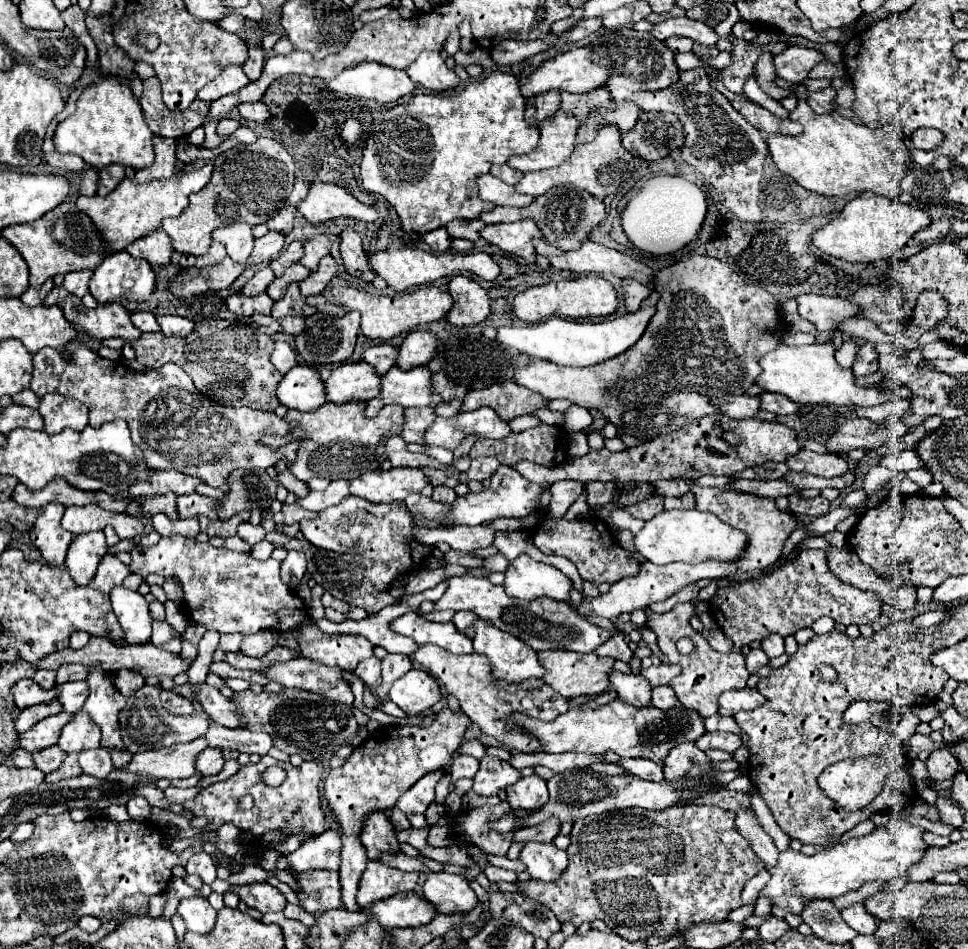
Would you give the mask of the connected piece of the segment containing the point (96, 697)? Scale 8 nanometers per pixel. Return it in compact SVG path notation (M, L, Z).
M91 666L91 674L87 678L89 684L89 698L83 704L83 708L89 712L89 716L93 718L93 722L97 722L101 726L101 748L105 750L119 750L123 752L123 738L119 732L119 712L125 710L125 696L119 694L109 678L103 674L101 668L93 668Z

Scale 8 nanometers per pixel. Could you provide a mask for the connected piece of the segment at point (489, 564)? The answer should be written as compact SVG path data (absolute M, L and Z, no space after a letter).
M495 554L491 558L485 558L485 564L483 566L487 570L491 570L491 572L505 572L507 566L509 566L509 560L503 554Z

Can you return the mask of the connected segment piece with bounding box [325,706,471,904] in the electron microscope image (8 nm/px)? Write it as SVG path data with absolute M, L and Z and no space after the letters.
M445 706L437 712L433 724L427 728L391 726L387 728L387 732L371 736L367 742L363 742L363 746L357 746L353 750L345 766L329 772L325 780L325 798L333 808L335 818L343 832L341 836L343 850L341 850L341 868L339 868L341 904L349 904L349 900L355 900L359 880L367 864L365 848L359 840L365 816L371 812L379 812L379 810L385 812L393 808L399 796L405 794L421 776L445 768L445 764L449 764L449 760L457 752L469 724L471 720L463 714L463 710L453 712L449 706Z

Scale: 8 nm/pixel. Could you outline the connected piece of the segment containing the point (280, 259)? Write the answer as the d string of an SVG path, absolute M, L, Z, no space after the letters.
M291 242L289 246L287 246L287 250L285 252L281 252L281 256L277 256L275 260L271 260L271 270L275 272L275 276L279 278L283 272L285 272L285 268L289 268L291 264L295 264L295 262L299 262L299 258L303 256L303 242Z

